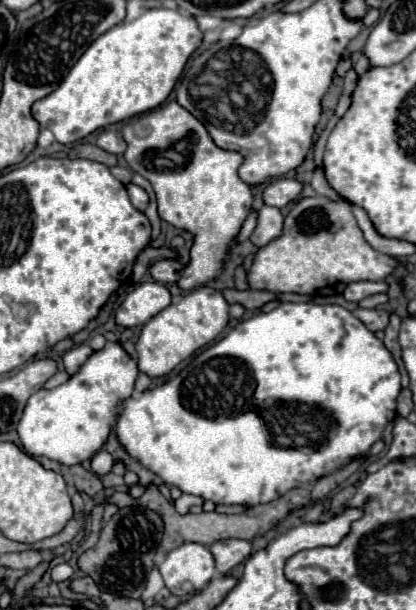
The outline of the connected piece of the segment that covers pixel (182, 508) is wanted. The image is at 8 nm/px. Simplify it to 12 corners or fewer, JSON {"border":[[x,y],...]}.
{"border":[[190,494],[182,496],[174,502],[178,514],[188,514],[188,508],[194,504],[202,504],[204,500],[194,498]]}

